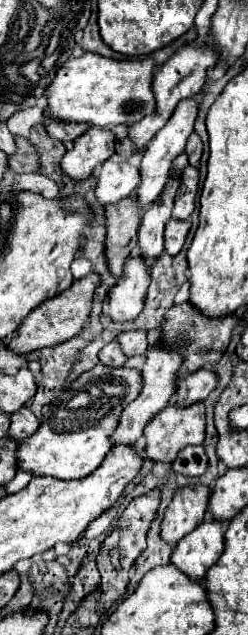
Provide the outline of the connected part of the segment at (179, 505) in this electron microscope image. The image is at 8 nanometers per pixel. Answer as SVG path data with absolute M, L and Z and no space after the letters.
M193 483L181 487L169 507L165 509L161 537L175 547L185 535L189 535L197 525L203 523L205 505L209 499L209 487L203 483Z

